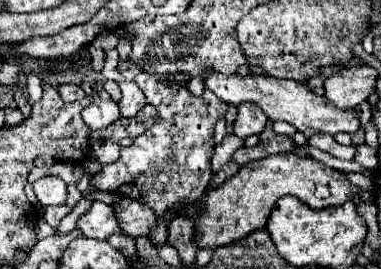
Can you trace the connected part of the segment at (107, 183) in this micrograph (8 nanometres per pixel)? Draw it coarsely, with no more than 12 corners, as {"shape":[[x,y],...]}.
{"shape":[[135,82],[159,118],[97,190],[163,210],[195,202],[213,178],[213,128],[227,104],[205,90]]}

